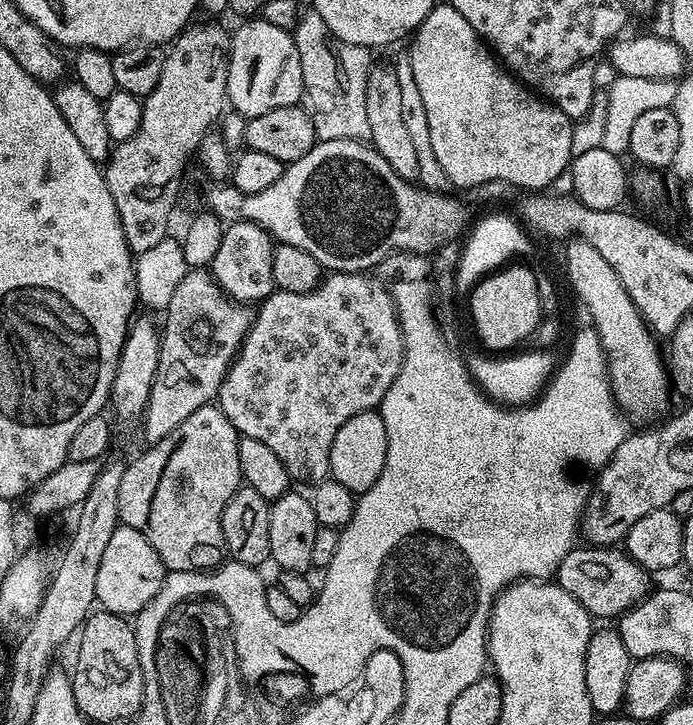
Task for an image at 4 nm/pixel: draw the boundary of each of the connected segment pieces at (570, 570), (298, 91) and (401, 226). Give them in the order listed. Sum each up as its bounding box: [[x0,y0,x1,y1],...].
[[554,546,650,618],[227,18,304,118],[207,140,468,273]]

